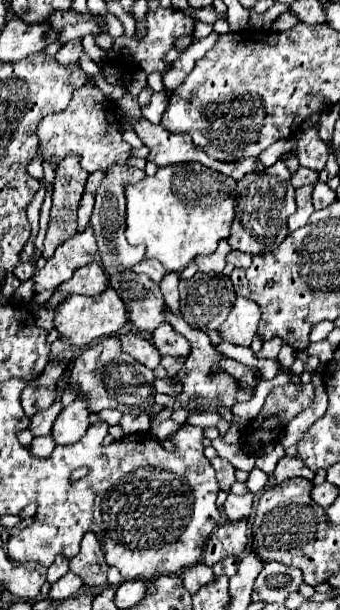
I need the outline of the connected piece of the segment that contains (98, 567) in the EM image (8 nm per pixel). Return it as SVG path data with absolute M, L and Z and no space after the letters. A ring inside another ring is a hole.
M86 533L82 539L82 549L70 559L70 571L74 571L90 587L102 587L108 583L108 565L104 561L102 547L94 533Z

